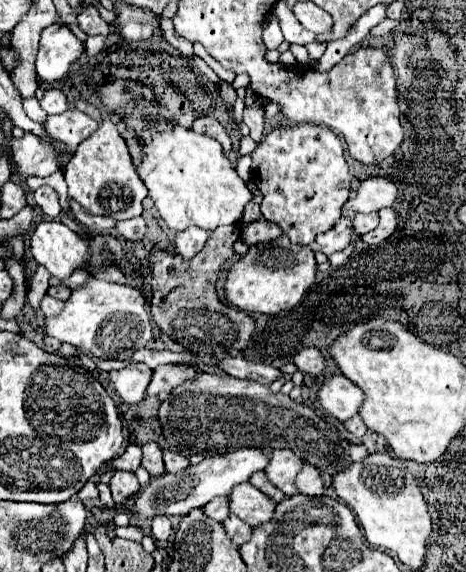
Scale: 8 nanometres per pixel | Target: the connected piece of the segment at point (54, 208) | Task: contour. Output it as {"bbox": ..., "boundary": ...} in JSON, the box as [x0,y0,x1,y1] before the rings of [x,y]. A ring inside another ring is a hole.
{"bbox":[34,185,60,219],"boundary":[[[42,185],[40,189],[36,189],[36,191],[34,191],[34,201],[36,201],[36,205],[42,209],[42,213],[44,213],[44,215],[54,217],[54,219],[60,215],[58,195],[56,195],[56,191],[54,191],[52,187]]]}

